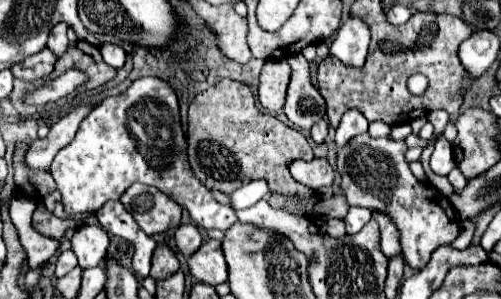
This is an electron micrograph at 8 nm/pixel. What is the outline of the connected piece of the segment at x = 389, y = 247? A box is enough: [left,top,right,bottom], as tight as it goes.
[372,212,402,258]

